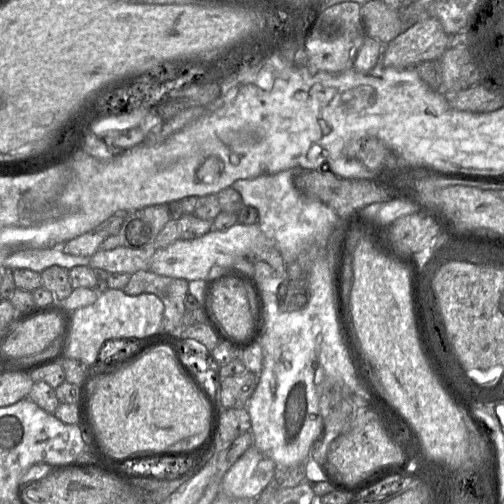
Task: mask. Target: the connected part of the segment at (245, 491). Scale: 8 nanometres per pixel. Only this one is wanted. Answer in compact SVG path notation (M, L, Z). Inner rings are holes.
M252 445L226 472L221 491L235 498L256 499L275 473L275 462Z

